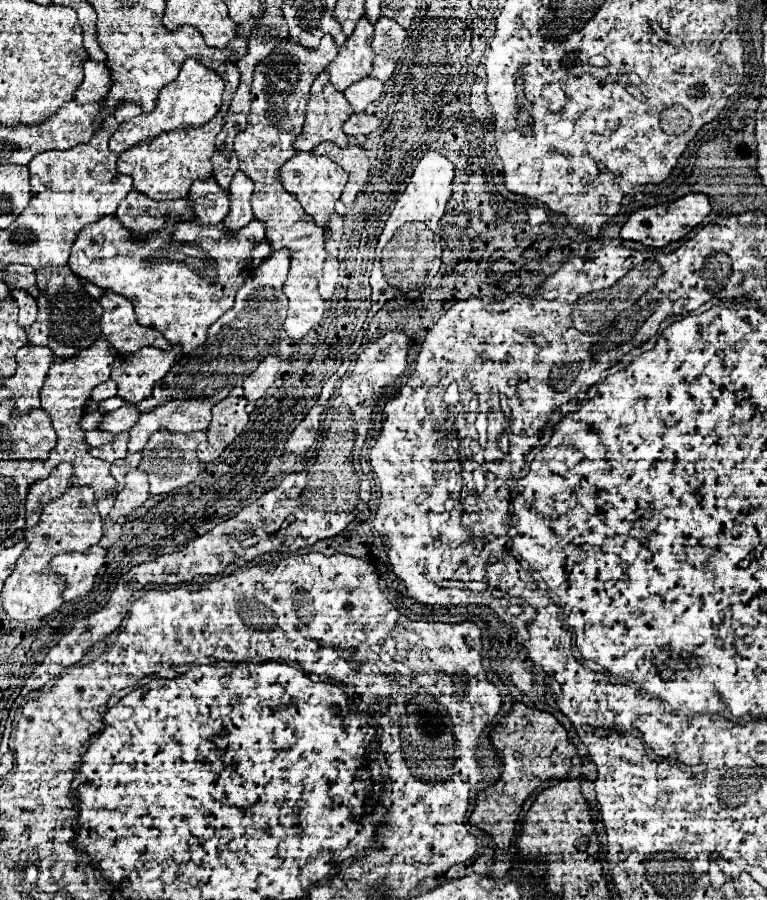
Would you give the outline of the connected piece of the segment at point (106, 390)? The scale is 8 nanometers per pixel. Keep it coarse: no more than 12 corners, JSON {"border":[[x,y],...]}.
{"border":[[112,379],[96,385],[90,399],[94,403],[106,401],[116,395]]}

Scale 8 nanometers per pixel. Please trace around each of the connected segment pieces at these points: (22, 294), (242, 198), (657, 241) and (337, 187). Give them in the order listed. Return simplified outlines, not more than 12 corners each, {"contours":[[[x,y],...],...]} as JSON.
{"contours":[[[12,291],[20,317],[18,325],[28,329],[38,315],[38,305],[26,291]],[[240,171],[230,187],[228,227],[252,221],[252,181]],[[708,195],[632,211],[620,237],[664,247],[700,225]],[[296,153],[278,173],[324,227],[348,181],[324,155]]]}

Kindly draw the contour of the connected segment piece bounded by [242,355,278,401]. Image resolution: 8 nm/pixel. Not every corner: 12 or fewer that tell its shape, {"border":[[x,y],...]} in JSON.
{"border":[[268,355],[244,381],[244,397],[260,399],[278,375],[276,355]]}

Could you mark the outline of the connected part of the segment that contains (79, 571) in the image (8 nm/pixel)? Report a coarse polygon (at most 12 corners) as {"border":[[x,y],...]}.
{"border":[[108,549],[60,553],[52,571],[66,577],[64,601],[96,597]]}

